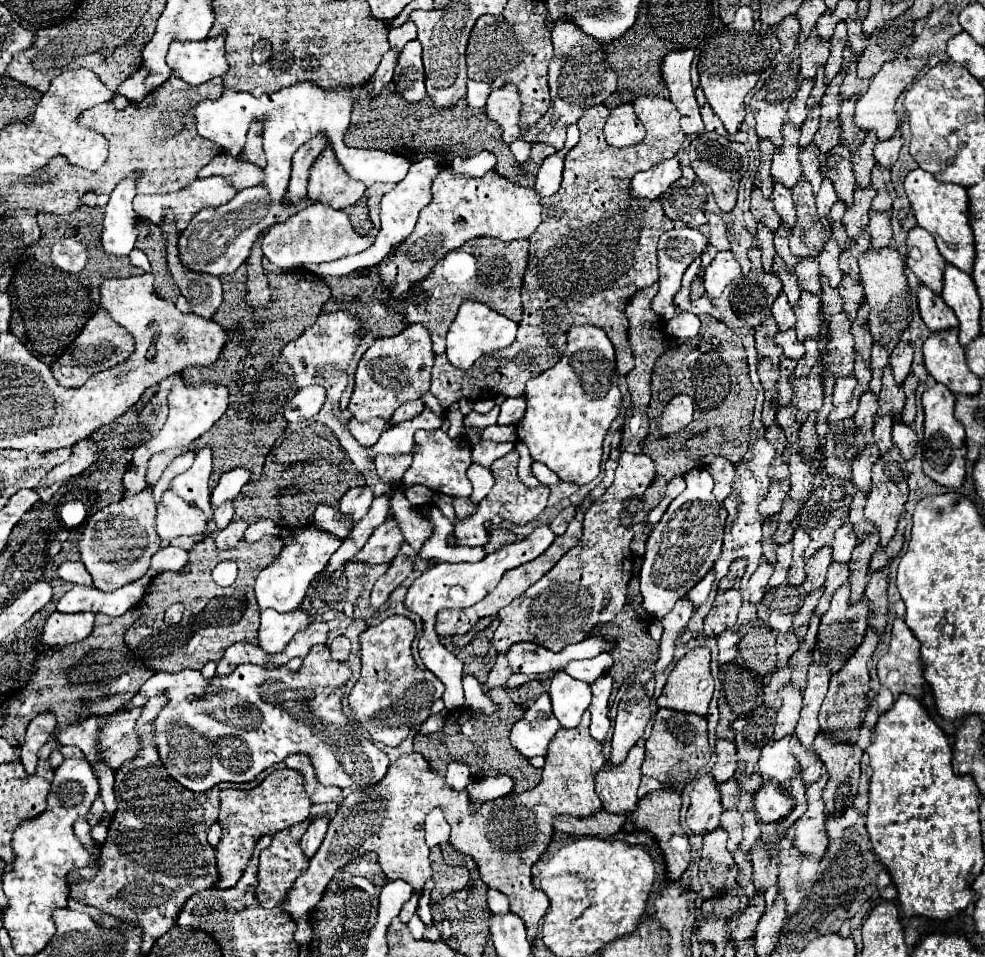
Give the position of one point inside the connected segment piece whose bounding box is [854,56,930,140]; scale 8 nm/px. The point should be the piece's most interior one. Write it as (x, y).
(875, 111)

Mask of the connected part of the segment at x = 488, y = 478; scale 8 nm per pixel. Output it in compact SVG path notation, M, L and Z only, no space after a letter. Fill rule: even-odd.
M472 464L472 466L468 468L468 478L470 478L472 486L474 486L474 492L472 492L472 496L470 496L472 502L482 500L482 498L490 492L490 488L494 486L494 476L492 476L490 468L484 468L484 466L480 466L480 464Z

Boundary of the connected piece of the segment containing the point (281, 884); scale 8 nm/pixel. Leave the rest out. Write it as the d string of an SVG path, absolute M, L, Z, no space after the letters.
M304 820L296 826L290 826L282 832L278 832L272 838L272 844L260 854L260 870L258 870L258 900L264 908L274 908L278 904L282 904L286 900L288 890L292 888L292 884L296 882L298 876L302 876L308 868L308 858L304 858L304 854L300 854L300 838L306 832L306 828L310 826L310 820Z

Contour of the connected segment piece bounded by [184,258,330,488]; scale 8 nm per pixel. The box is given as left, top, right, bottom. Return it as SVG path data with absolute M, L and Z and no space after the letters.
M264 258L264 270L272 288L272 296L270 302L260 308L250 308L246 304L246 266L240 266L234 274L220 278L224 286L224 302L212 320L228 330L228 342L214 364L206 368L194 366L184 370L184 376L194 384L224 382L224 386L230 388L230 406L226 414L216 422L216 426L212 426L212 430L196 440L198 448L206 442L212 446L214 470L210 476L210 488L218 484L224 472L240 466L248 466L248 470L252 470L252 482L260 478L264 458L272 450L276 438L288 426L284 420L284 410L290 398L300 390L294 382L292 366L284 362L280 352L290 340L296 340L312 320L316 320L316 314L320 314L322 306L330 298L328 284L304 268L280 270Z

